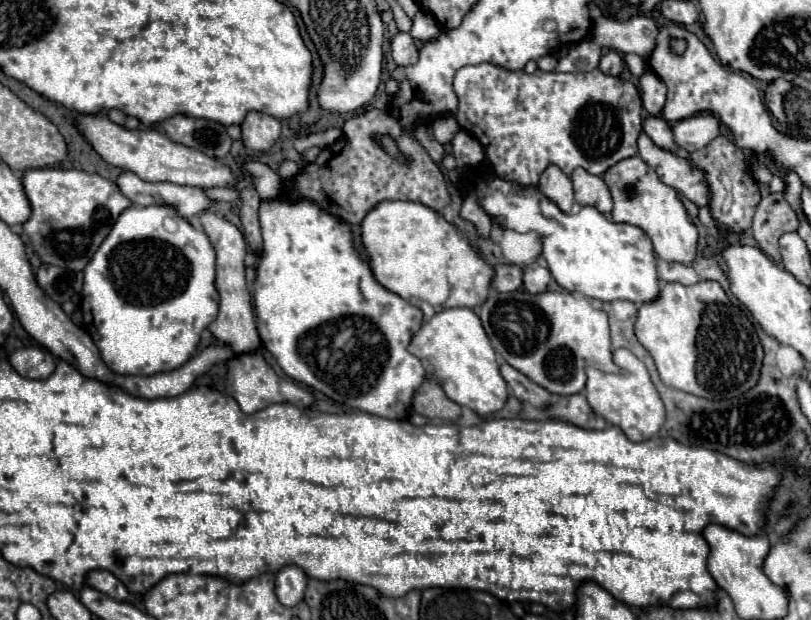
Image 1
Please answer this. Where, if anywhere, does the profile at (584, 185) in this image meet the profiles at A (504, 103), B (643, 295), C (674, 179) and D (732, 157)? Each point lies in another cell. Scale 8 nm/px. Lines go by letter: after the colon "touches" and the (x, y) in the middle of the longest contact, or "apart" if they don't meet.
A: touches (586, 171)
B: touches (596, 209)
C: apart
D: apart

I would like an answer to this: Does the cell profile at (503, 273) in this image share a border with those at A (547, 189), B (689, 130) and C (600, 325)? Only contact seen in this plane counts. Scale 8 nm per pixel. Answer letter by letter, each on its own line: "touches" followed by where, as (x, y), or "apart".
A: apart
B: apart
C: touches (507, 291)

